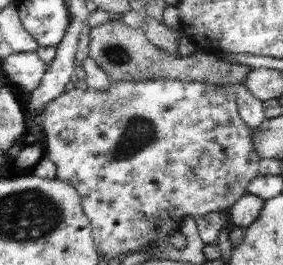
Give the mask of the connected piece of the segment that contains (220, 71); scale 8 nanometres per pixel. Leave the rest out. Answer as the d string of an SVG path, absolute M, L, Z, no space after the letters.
M106 21L105 23L90 27L89 53L97 66L112 79L199 79L205 83L228 83L231 85L243 82L252 71L251 66L231 64L219 60L215 55L205 52L195 52L187 56L171 55L156 45L153 45L145 33L135 30L131 26L119 21Z

